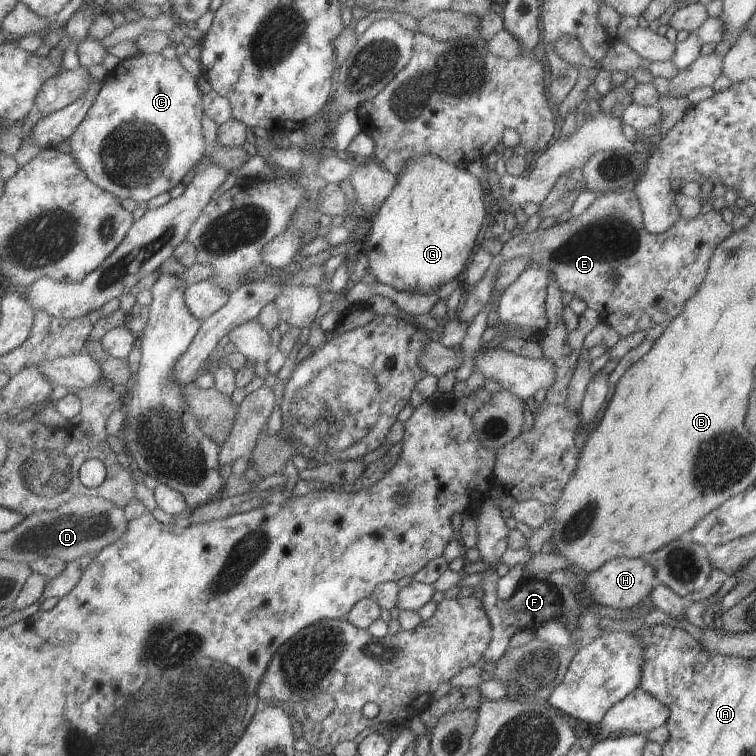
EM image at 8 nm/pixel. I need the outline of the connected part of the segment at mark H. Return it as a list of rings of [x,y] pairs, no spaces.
[[[613,557],[601,568],[593,573],[584,574],[584,592],[598,605],[609,608],[633,608],[647,600],[651,589],[655,586],[655,571],[653,567],[642,557],[628,559],[625,557]]]

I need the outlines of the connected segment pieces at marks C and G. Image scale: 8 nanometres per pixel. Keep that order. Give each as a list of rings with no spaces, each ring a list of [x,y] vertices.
[[[160,53],[134,55],[128,59],[121,60],[108,72],[93,106],[89,109],[88,117],[83,120],[75,134],[70,138],[71,153],[75,155],[79,166],[86,170],[89,178],[95,184],[102,186],[107,192],[118,196],[120,199],[131,198],[135,201],[145,200],[145,202],[149,202],[151,198],[155,198],[155,196],[159,196],[163,192],[173,190],[179,182],[186,182],[187,174],[194,170],[197,164],[206,156],[209,144],[206,141],[202,123],[205,116],[204,94],[201,94],[201,90],[197,86],[197,78],[183,66],[181,60],[163,58]]]
[[[422,155],[410,160],[398,175],[398,185],[391,196],[373,217],[372,232],[363,251],[366,270],[380,283],[391,285],[401,292],[407,290],[423,295],[435,294],[451,280],[459,280],[468,269],[476,251],[475,242],[488,218],[485,212],[486,189],[482,178],[439,156]]]

